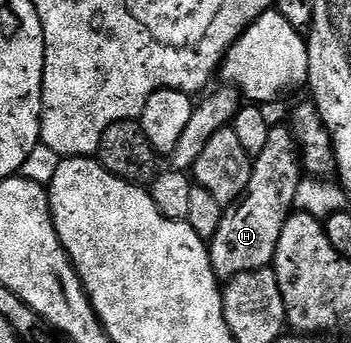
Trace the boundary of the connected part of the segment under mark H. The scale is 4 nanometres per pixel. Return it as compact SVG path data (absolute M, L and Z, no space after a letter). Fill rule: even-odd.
M274 125L263 152L253 158L251 180L245 193L224 211L218 231L208 243L209 259L218 279L228 280L243 272L272 267L283 224L294 213L296 189L303 177L301 156L292 129Z

